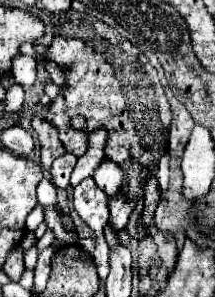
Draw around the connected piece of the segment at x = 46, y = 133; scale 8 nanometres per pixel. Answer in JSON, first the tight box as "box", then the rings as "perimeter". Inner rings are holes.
{"box":[30,115,66,169],"perimeter":[[[34,115],[30,123],[32,123],[32,129],[38,133],[40,163],[44,169],[50,169],[52,161],[66,153],[66,149],[62,149],[62,143],[58,139],[58,129],[54,129],[54,125],[50,125],[42,115]]]}

